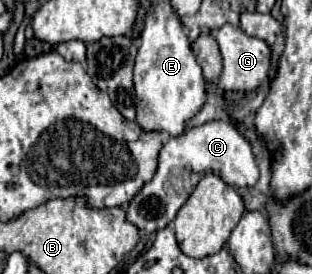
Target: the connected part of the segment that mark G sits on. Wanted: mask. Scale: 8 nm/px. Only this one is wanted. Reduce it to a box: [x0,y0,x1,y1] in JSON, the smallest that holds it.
[215,25,271,93]

